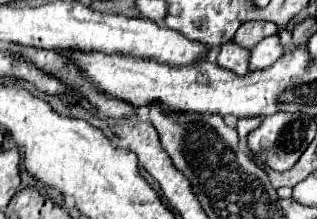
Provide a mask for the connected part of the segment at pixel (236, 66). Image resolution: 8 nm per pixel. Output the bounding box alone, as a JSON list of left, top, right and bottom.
[217,41,251,75]

